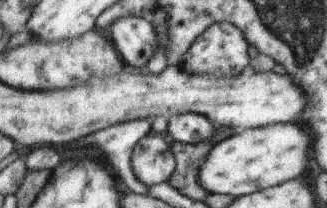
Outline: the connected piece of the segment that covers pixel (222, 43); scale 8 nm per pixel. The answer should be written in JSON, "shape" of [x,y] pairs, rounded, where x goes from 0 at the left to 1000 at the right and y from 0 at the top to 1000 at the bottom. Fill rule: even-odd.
{"shape":[[[703,106],[657,111],[636,125],[572,236],[557,279],[547,327],[554,337],[596,356],[630,356],[636,370],[673,380],[682,370],[713,370],[743,351],[761,317],[761,212],[749,202],[755,178],[737,154],[725,120]]]}

